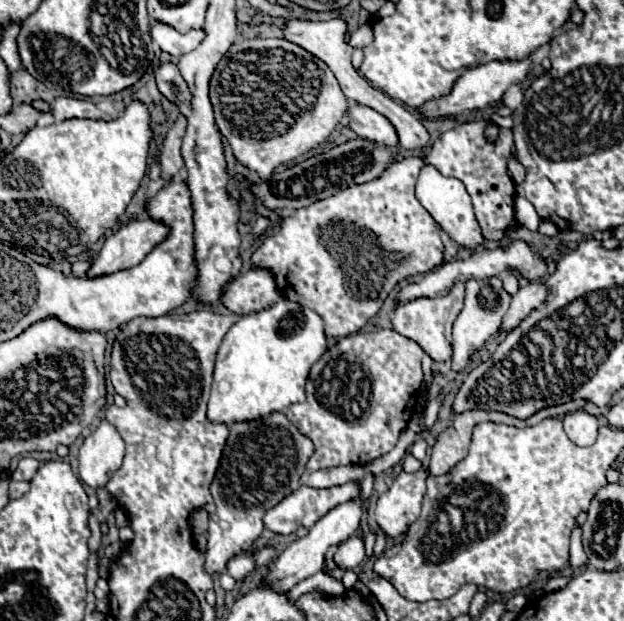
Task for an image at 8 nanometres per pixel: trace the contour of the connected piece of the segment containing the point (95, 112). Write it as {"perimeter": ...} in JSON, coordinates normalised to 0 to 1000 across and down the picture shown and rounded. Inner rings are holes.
{"perimeter":[[[96,155],[83,167],[83,187],[87,193],[112,193],[112,190],[170,190],[179,193],[179,187],[163,184],[147,164],[141,161],[125,161],[125,158],[109,158]]]}

